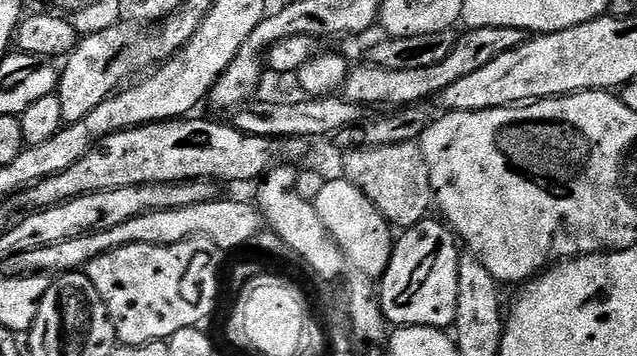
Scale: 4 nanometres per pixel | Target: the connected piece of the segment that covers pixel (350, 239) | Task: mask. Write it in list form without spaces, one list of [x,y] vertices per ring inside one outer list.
[[[345,177],[331,178],[322,191],[320,212],[329,238],[338,244],[349,266],[371,277],[385,275],[390,258],[394,256],[396,235],[391,223],[359,187]]]

